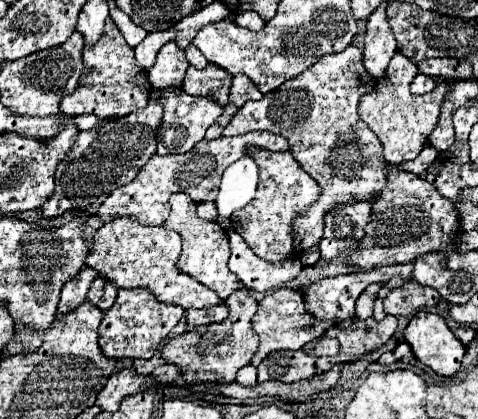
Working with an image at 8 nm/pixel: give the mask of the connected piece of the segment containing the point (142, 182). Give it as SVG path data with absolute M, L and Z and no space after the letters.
M256 130L256 132L242 134L242 136L232 136L232 138L222 136L216 140L200 140L196 144L196 148L192 148L186 154L166 154L166 156L154 154L130 184L116 188L116 192L112 192L104 200L104 204L98 210L98 218L106 224L114 218L126 216L126 218L140 220L140 224L144 224L144 226L164 226L164 222L168 218L170 194L186 192L194 202L214 200L222 172L232 162L242 158L246 154L248 146L260 146L260 148L266 148L272 152L288 150L288 142L282 136Z

